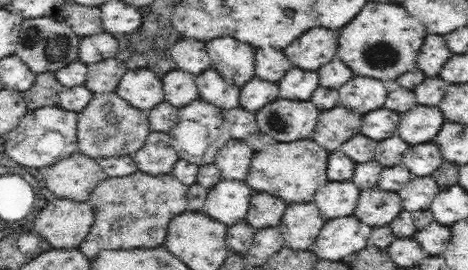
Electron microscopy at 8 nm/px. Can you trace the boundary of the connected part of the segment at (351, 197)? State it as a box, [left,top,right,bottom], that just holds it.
[314,181,360,220]

